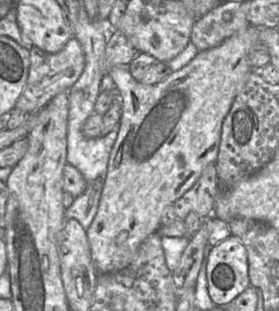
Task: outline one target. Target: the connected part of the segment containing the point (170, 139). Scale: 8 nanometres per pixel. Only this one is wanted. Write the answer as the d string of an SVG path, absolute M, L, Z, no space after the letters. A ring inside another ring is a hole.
M249 25L218 46L198 52L185 66L155 84L137 81L128 70L128 65L115 66L107 71L122 97L122 111L97 213L86 229L98 275L127 268L135 259L140 244L158 229L167 207L192 188L209 164L215 164L223 120L252 70L248 56L258 42L258 31L258 27Z

